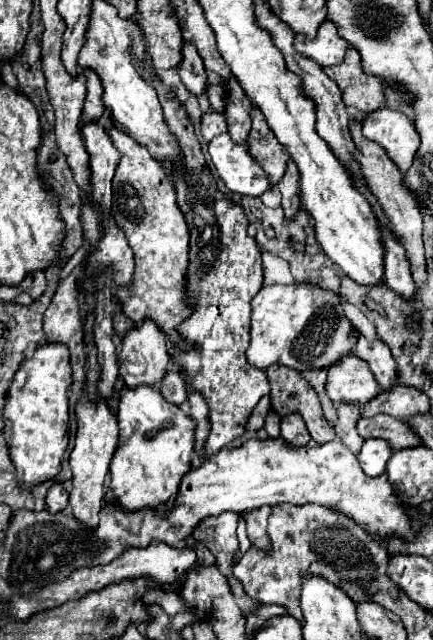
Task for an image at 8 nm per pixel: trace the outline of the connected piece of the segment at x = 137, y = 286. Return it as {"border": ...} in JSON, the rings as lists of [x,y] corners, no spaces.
{"border":[[[113,123],[107,125],[107,135],[111,137],[115,149],[121,153],[115,177],[113,177],[113,219],[117,227],[125,233],[129,247],[133,249],[135,255],[135,271],[133,271],[133,281],[131,285],[113,289],[113,295],[121,301],[121,311],[133,319],[135,323],[141,323],[143,319],[151,319],[159,325],[163,333],[171,337],[175,345],[183,345],[187,349],[185,341],[179,341],[179,335],[175,333],[175,325],[183,321],[183,317],[191,315],[191,307],[185,303],[185,271],[187,271],[187,251],[189,251],[189,229],[185,223],[185,217],[181,209],[177,207],[175,199],[175,189],[163,167],[141,147],[131,141],[125,133],[121,133]]]}

